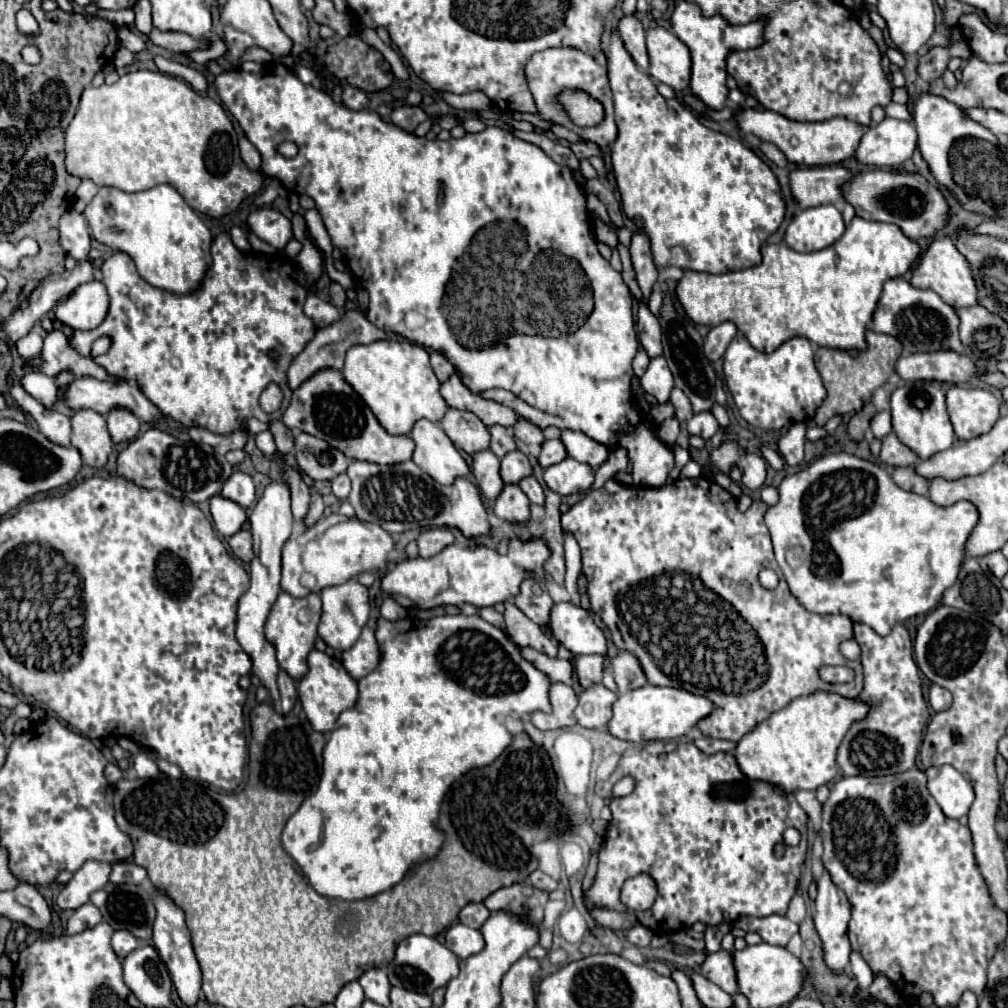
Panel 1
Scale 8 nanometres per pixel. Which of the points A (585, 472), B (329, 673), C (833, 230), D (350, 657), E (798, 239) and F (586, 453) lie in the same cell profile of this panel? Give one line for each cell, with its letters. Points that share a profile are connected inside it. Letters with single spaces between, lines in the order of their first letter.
A
B
C E
D
F

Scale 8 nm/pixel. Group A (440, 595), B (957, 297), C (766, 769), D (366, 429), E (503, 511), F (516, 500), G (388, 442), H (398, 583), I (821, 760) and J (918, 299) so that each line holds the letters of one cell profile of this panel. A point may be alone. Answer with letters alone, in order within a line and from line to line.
A H
B
C I
D G
E F
J

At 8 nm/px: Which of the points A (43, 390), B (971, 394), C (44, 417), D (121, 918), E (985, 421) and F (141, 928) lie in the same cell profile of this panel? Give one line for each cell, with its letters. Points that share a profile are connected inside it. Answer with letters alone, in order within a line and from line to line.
A
B E
C
D F

